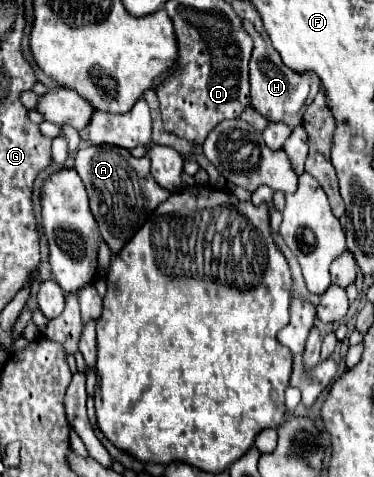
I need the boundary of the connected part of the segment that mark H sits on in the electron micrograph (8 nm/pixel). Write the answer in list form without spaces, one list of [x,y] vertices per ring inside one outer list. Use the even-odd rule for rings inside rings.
[[[252,23],[246,25],[246,31],[254,39],[254,51],[250,59],[252,107],[264,117],[268,117],[268,121],[284,121],[290,127],[300,125],[304,115],[302,107],[310,105],[316,93],[320,91],[320,79],[316,79],[316,75],[312,75],[310,71],[306,71],[304,75],[296,75],[290,67],[284,67],[278,51],[272,47],[272,43],[268,43],[268,39],[260,31],[256,31]]]

